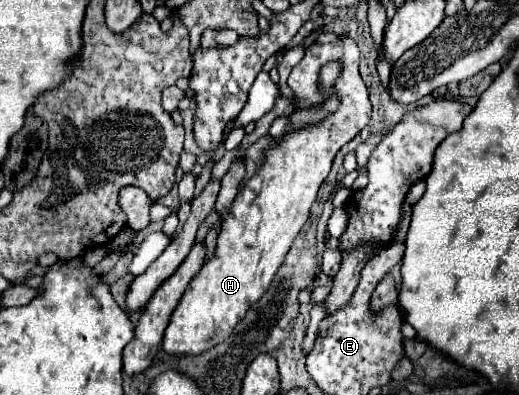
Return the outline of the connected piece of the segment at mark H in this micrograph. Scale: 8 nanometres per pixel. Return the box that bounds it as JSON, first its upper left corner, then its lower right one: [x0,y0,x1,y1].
[161,35,371,355]

